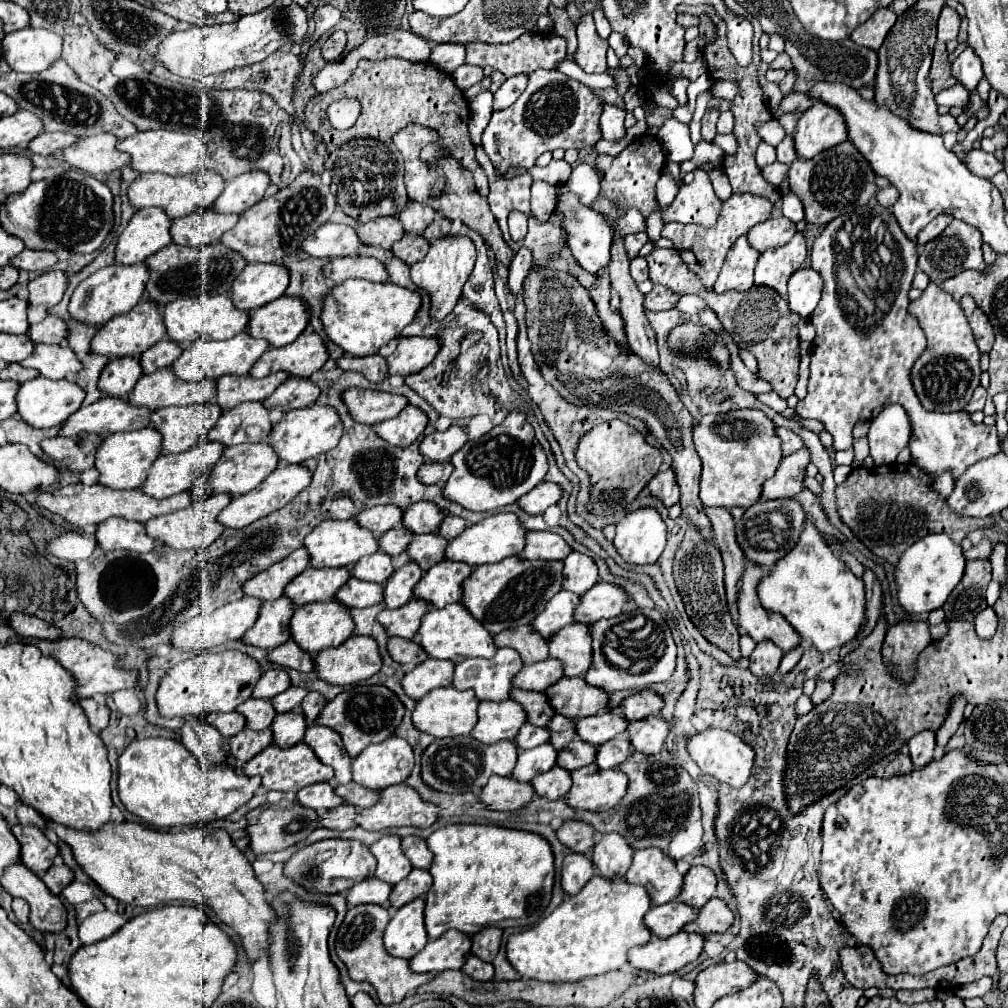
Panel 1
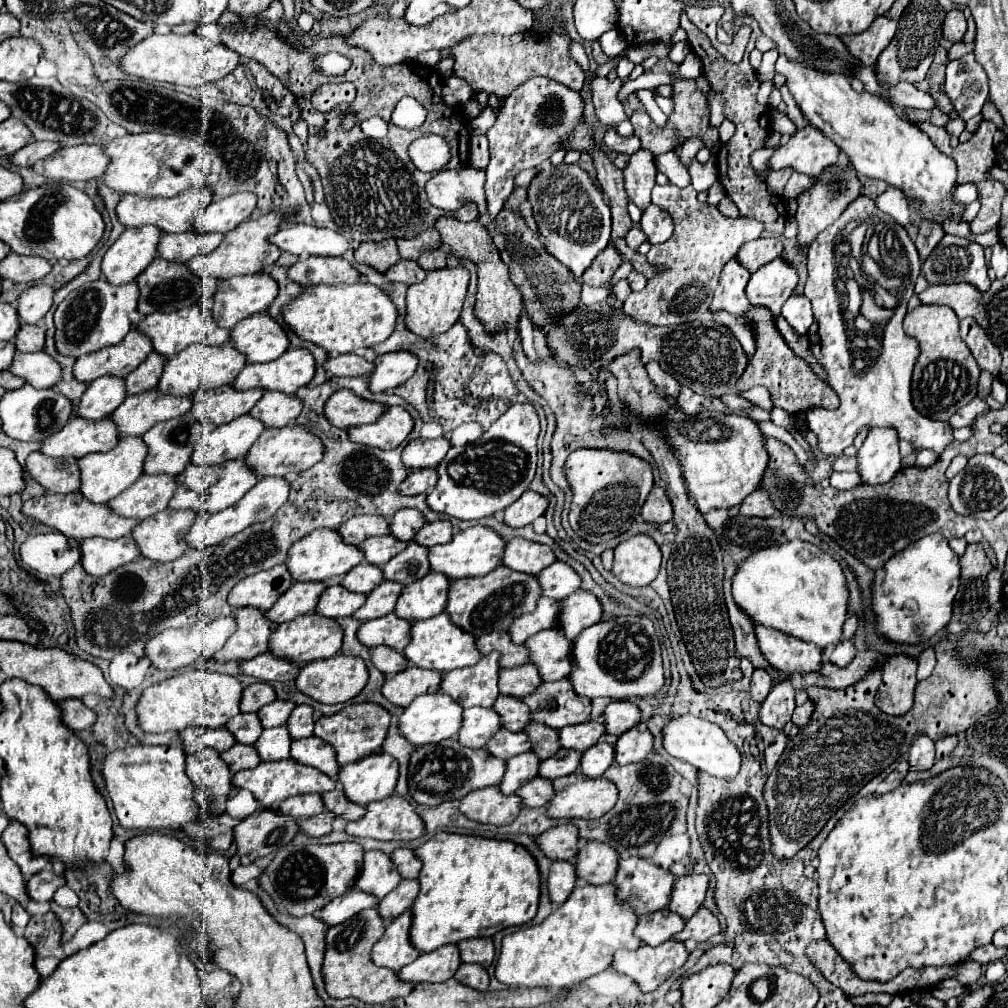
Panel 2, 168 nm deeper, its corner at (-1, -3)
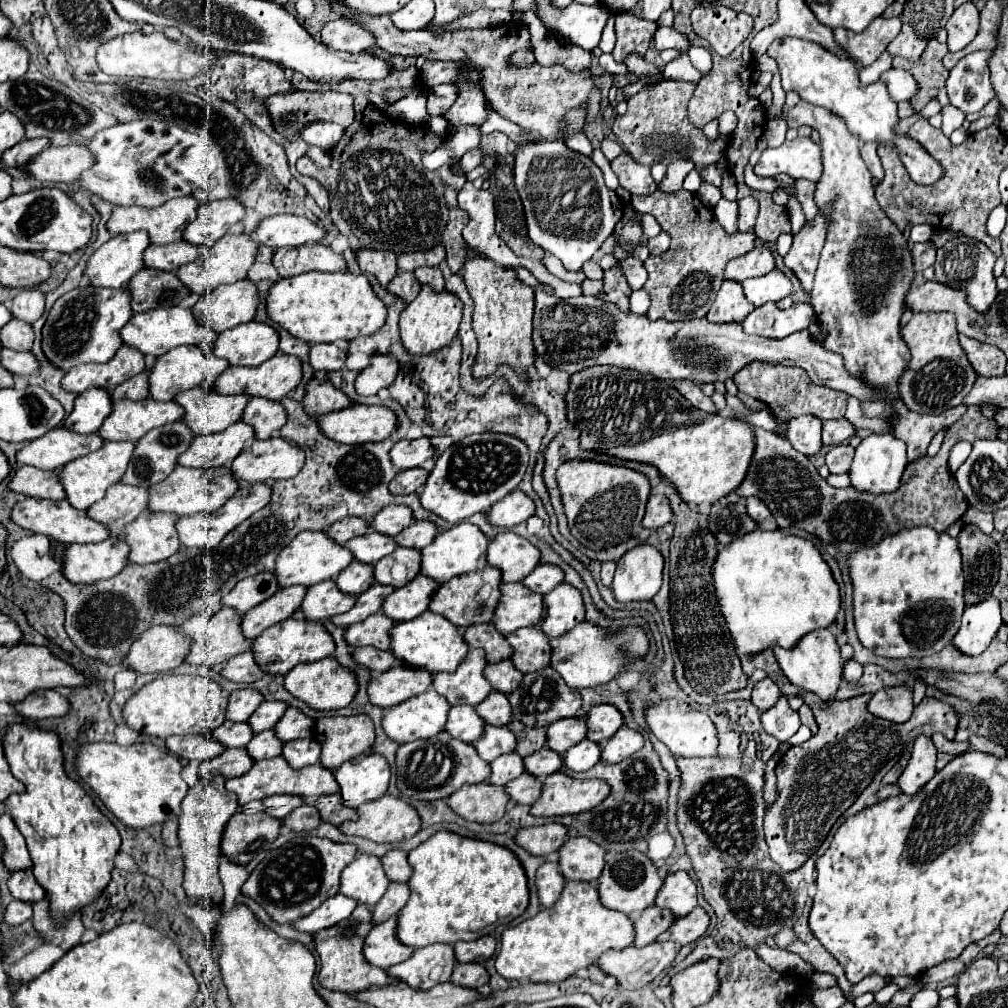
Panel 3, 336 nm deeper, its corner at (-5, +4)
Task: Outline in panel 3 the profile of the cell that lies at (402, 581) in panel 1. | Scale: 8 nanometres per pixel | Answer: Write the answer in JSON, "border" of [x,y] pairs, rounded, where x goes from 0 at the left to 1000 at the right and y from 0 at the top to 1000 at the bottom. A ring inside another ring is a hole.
{"border":[[[370,578],[362,588],[358,588],[354,592],[354,598],[350,600],[350,604],[346,604],[344,608],[338,608],[334,612],[328,612],[328,616],[332,620],[338,620],[338,622],[346,622],[346,620],[350,620],[354,616],[360,616],[366,610],[378,606],[380,596],[382,596],[384,590],[388,590],[388,586],[392,586],[392,582],[382,582],[382,580]]]}

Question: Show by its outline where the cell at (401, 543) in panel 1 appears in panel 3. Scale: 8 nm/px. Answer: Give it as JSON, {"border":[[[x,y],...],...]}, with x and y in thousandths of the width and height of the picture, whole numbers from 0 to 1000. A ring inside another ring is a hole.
{"border":[[[366,527],[362,531],[350,533],[342,539],[342,543],[352,551],[352,555],[356,555],[358,559],[374,559],[378,553],[388,551],[394,545],[394,539],[390,533],[386,531],[378,531],[374,527]]]}

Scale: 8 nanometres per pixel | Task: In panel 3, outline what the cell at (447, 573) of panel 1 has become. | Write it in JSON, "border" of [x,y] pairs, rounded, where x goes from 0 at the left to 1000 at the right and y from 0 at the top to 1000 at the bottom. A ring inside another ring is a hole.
{"border":[[[414,570],[410,576],[406,576],[402,582],[392,584],[380,598],[380,608],[388,612],[390,616],[406,616],[416,612],[420,606],[426,604],[426,598],[430,594],[430,588],[434,586],[436,578]]]}

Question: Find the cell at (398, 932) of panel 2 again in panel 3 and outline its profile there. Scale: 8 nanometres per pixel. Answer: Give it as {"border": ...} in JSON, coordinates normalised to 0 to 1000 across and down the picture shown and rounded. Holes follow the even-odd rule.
{"border":[[[394,910],[384,912],[368,922],[360,938],[362,951],[378,961],[386,961],[390,955],[404,953],[410,947],[408,939],[402,939],[394,932]]]}

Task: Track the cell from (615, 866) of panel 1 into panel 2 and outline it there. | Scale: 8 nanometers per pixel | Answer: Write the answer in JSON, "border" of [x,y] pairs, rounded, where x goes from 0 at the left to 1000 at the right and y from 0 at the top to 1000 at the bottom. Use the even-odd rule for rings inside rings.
{"border":[[[582,835],[570,849],[570,865],[574,875],[604,877],[612,863],[614,847],[596,835]]]}

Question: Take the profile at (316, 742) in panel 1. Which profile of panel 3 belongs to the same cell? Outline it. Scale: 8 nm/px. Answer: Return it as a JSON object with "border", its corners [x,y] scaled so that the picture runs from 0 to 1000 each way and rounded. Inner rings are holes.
{"border":[[[293,733],[281,739],[281,751],[293,763],[316,757],[318,739],[313,733]]]}

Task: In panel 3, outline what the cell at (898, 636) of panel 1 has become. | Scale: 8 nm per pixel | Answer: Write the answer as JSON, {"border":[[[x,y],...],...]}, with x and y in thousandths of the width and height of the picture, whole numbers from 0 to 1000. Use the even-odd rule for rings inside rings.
{"border":[[[902,680],[878,682],[878,686],[870,686],[862,695],[862,705],[868,711],[898,717],[906,707],[906,689]]]}

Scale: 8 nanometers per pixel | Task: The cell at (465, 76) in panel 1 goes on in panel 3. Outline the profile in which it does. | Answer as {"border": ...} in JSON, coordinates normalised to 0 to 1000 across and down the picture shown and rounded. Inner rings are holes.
{"border":[[[439,82],[426,90],[424,96],[424,110],[426,114],[439,114],[453,98],[453,84],[451,82]]]}

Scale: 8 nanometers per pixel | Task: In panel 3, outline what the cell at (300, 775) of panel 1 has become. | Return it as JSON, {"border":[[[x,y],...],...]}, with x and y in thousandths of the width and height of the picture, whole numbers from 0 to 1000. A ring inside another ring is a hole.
{"border":[[[271,751],[271,753],[263,753],[259,757],[253,757],[249,761],[249,765],[245,765],[243,769],[239,769],[235,773],[225,773],[223,779],[227,785],[235,787],[237,799],[243,799],[251,793],[279,789],[279,787],[289,787],[289,789],[299,789],[299,791],[316,791],[316,789],[326,789],[326,787],[336,785],[336,779],[330,771],[330,765],[326,765],[318,757],[307,759],[301,763],[291,763],[291,761],[287,761],[287,757],[281,751]]]}

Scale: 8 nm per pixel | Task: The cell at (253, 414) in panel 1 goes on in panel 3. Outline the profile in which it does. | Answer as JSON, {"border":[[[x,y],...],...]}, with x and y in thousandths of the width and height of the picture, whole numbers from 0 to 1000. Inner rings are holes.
{"border":[[[231,420],[219,430],[195,432],[189,443],[178,453],[178,461],[184,463],[227,463],[231,455],[251,439],[251,424],[245,420]]]}

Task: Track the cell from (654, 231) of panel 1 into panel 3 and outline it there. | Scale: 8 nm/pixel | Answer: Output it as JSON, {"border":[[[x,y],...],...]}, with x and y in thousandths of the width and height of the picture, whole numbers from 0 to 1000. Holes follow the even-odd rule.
{"border":[[[656,229],[652,235],[646,235],[642,239],[642,245],[644,245],[646,253],[656,253],[656,251],[660,251],[664,247],[664,239],[666,239],[664,233],[660,229]]]}

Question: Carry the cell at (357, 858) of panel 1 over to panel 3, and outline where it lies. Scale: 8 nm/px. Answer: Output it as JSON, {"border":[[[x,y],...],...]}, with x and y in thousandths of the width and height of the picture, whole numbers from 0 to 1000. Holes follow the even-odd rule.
{"border":[[[295,828],[281,840],[267,844],[241,878],[241,886],[251,890],[275,916],[295,914],[313,904],[322,892],[336,886],[338,864],[352,852],[354,840],[330,836],[328,832]]]}

